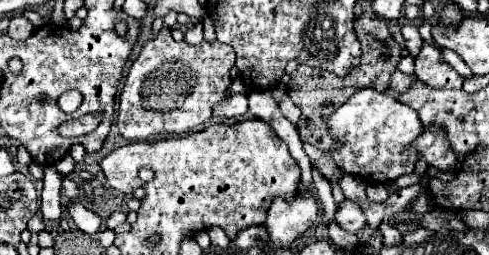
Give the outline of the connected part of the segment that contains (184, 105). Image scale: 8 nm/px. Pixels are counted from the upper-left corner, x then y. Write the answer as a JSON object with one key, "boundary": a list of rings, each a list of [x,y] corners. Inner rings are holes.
{"boundary":[[[162,27],[158,37],[142,47],[142,53],[126,77],[116,123],[120,135],[128,141],[140,141],[164,133],[188,133],[192,127],[206,123],[214,107],[222,99],[228,99],[228,89],[232,85],[230,69],[234,61],[236,55],[230,45],[218,41],[202,41],[198,45],[176,43],[170,29]],[[158,99],[180,99],[180,109],[158,111]]]}

